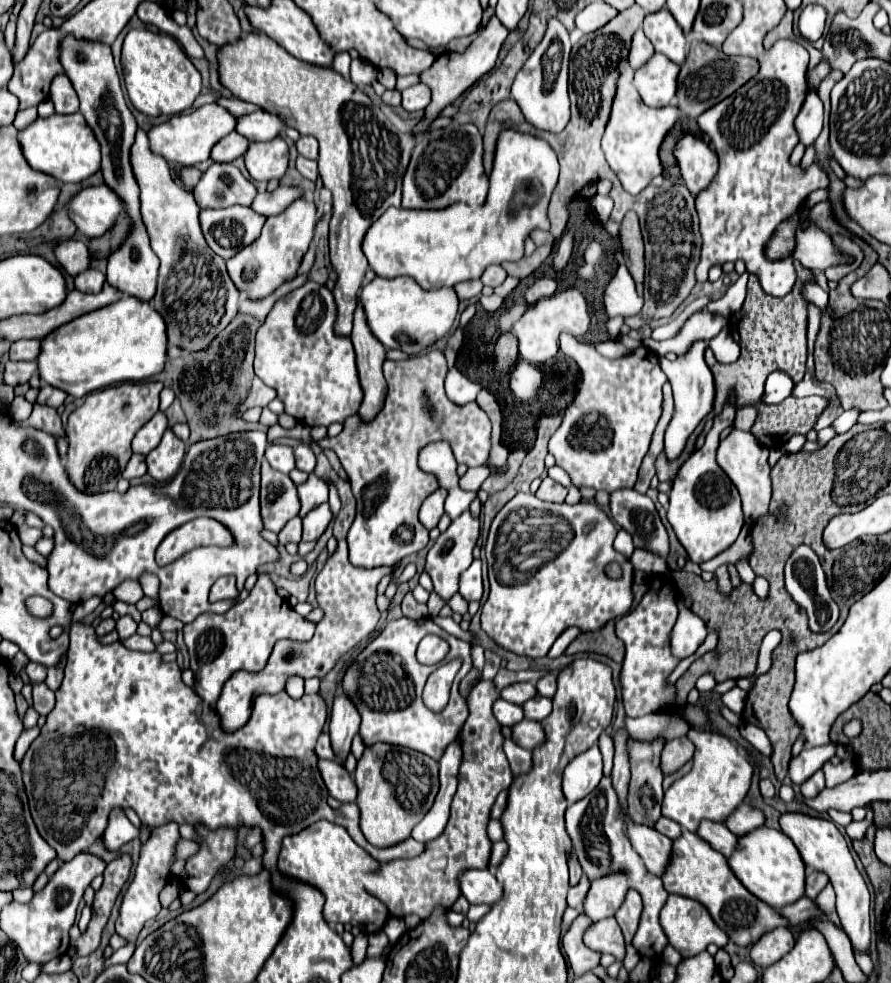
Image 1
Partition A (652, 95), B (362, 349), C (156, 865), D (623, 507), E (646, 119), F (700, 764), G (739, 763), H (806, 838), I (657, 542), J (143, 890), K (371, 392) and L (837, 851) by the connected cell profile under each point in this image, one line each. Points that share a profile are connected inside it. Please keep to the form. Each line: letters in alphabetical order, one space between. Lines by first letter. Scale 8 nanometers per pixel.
A
B K
C J
D I
E
F G
H L

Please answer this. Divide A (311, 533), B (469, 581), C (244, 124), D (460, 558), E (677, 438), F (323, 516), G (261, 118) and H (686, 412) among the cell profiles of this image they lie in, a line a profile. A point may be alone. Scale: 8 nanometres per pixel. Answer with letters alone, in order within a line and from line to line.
A F
B
C G
D
E H

